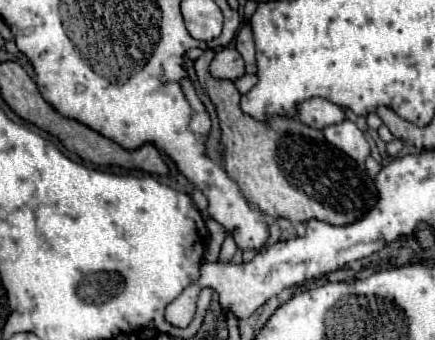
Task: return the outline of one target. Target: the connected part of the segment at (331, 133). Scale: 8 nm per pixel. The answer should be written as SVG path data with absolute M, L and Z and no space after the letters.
M348 119L336 125L324 127L324 137L328 139L328 143L332 143L336 149L344 151L348 157L356 161L364 161L370 155L370 145L364 133L356 127L356 123Z

